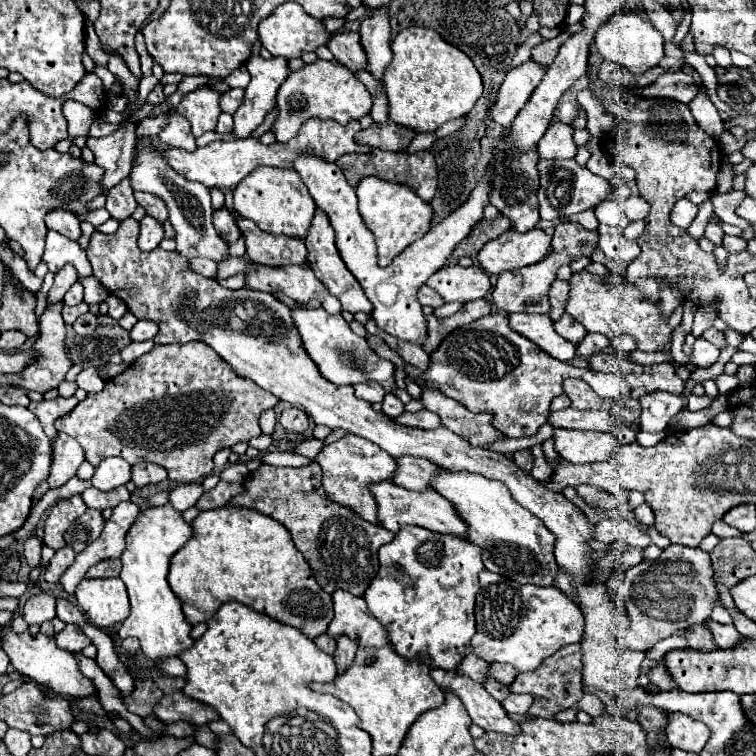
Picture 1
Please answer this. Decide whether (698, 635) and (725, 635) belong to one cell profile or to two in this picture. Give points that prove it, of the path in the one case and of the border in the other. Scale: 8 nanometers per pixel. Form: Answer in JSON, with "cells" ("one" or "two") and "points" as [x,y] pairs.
{"cells":"two","points":[[705,621],[706,625],[708,625],[709,627],[709,630],[712,632],[713,638],[716,640],[718,648]]}

